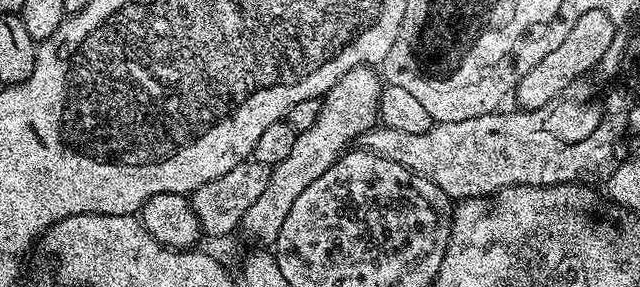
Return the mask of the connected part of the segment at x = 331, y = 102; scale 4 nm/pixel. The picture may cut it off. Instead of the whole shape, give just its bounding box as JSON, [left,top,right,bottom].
[241,66,384,245]

